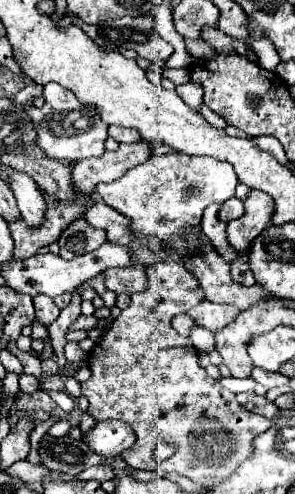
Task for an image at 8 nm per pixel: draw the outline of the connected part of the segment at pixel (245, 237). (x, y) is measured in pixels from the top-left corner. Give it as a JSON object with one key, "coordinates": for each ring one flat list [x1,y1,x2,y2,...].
{"coordinates":[[251,190,247,194,247,200,243,200,243,206,245,214,227,224,227,240,237,252,245,252,247,246,257,238,257,234,271,226,275,210,273,198,259,190]]}

